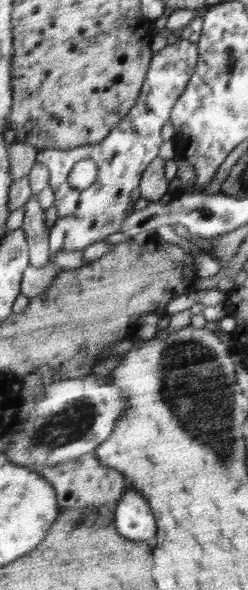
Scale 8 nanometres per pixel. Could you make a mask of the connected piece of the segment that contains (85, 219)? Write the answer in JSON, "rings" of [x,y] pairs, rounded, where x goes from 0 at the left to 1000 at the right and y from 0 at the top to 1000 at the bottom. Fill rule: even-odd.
{"rings":[[[726,59],[706,75],[673,75],[657,85],[613,92],[601,119],[577,139],[577,149],[544,180],[488,202],[488,207],[407,241],[379,246],[302,249],[278,254],[198,253],[153,256],[149,276],[190,281],[202,292],[194,312],[218,331],[218,347],[230,353],[230,375],[198,388],[194,420],[202,432],[230,432],[258,425],[327,425],[383,410],[419,408],[440,397],[464,397],[488,390],[496,376],[540,358],[544,342],[569,334],[560,322],[565,302],[593,280],[637,263],[641,249],[657,244],[649,220],[685,202],[685,190],[714,168],[738,159],[770,127],[782,124],[802,98],[798,78],[770,75],[754,63]],[[335,269],[375,269],[391,276],[391,302],[383,308],[343,322],[302,322],[270,312],[270,297],[302,276]]]}

